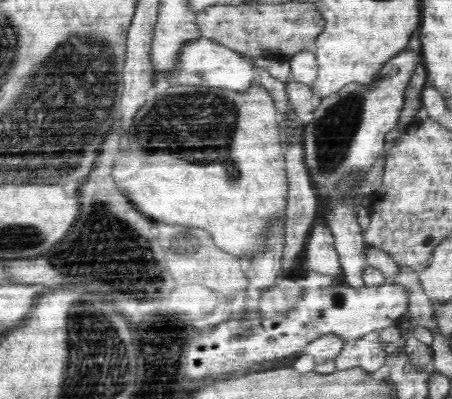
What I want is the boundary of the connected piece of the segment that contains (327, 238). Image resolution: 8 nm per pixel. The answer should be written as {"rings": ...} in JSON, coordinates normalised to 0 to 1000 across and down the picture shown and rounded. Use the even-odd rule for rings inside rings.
{"rings":[[[719,556],[695,564],[673,642],[681,677],[699,679],[717,692],[721,704],[759,709],[757,667],[741,622],[741,599]]]}

